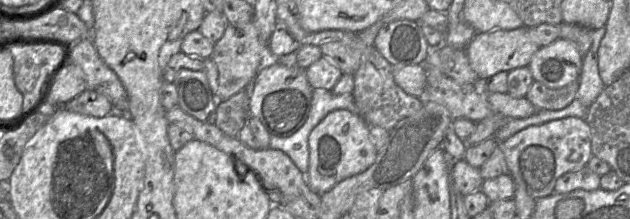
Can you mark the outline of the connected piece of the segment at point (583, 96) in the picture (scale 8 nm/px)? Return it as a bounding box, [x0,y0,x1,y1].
[577,26,605,108]

